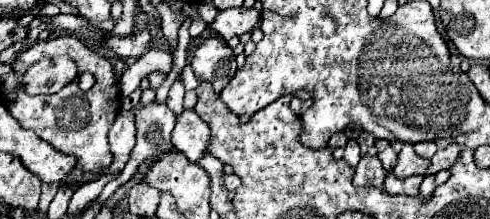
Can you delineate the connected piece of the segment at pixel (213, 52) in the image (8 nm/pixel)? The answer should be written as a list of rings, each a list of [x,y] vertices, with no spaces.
[[[206,39],[192,57],[192,69],[198,81],[212,83],[216,95],[230,83],[236,73],[234,51],[222,39]]]

